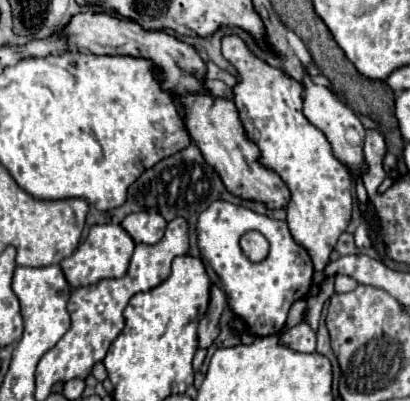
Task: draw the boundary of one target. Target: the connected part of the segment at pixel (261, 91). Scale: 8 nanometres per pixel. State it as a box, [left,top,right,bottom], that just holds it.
[222,36,352,274]

